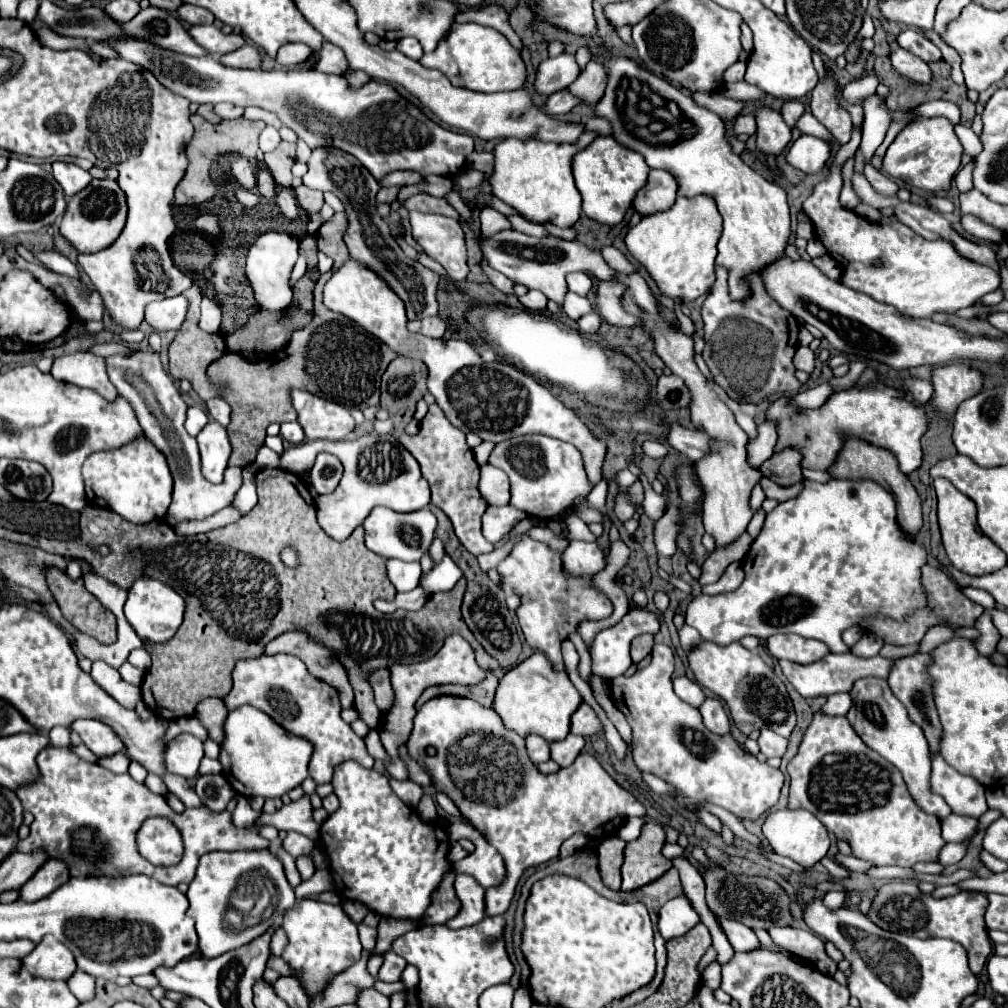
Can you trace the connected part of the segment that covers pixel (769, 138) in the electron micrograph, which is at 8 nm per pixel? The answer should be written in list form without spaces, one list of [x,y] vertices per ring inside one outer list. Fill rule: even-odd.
[[[758,105],[754,111],[754,119],[758,127],[756,129],[758,149],[762,149],[764,153],[772,153],[772,155],[782,153],[792,137],[792,129],[784,123],[782,115],[768,105]]]

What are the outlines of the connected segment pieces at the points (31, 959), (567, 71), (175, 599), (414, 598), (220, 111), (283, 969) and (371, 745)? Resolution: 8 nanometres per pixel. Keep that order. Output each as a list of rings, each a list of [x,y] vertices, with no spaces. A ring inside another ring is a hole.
[[[44,937],[20,963],[22,971],[36,973],[42,979],[66,981],[76,971],[72,953],[54,937]]]
[[[558,55],[554,59],[546,59],[540,63],[534,79],[534,89],[540,95],[552,95],[556,91],[566,89],[580,75],[578,63],[574,55]]]
[[[134,581],[132,587],[128,589],[126,605],[124,605],[124,613],[130,625],[136,629],[136,633],[142,639],[148,639],[152,643],[162,643],[170,639],[180,627],[184,619],[184,611],[186,611],[186,601],[174,589],[170,589],[170,585],[162,581]]]
[[[416,587],[414,591],[410,591],[410,593],[400,593],[400,595],[396,595],[396,599],[392,601],[396,607],[400,607],[400,609],[410,609],[410,611],[416,611],[416,609],[420,609],[424,603],[426,603],[426,593],[420,589],[420,587]]]
[[[214,105],[214,113],[220,115],[222,119],[236,119],[236,117],[242,117],[242,107],[236,107],[236,105]]]
[[[270,957],[268,959],[268,967],[276,969],[281,976],[293,976],[294,972],[290,966],[284,961],[284,959],[276,959],[276,957]]]
[[[368,731],[368,735],[364,737],[364,743],[366,743],[366,749],[368,753],[374,757],[374,759],[380,759],[384,761],[386,759],[386,751],[382,749],[382,743],[380,743],[380,737],[378,737],[378,731]]]

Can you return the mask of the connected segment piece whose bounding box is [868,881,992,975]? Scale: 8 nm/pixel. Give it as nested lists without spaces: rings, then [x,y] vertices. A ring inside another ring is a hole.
[[[892,881],[882,885],[876,891],[876,897],[872,901],[870,919],[888,931],[910,931],[920,939],[928,937],[946,937],[958,941],[968,951],[970,971],[974,975],[980,975],[988,955],[992,953],[992,943],[986,933],[984,925],[984,911],[986,911],[986,895],[984,893],[972,893],[972,891],[960,891],[958,895],[934,899],[930,895],[924,895],[918,891],[918,887],[912,881]]]

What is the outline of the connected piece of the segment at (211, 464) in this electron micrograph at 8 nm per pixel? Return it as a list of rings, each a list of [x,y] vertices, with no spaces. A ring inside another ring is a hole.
[[[208,421],[196,439],[200,449],[202,475],[210,483],[220,483],[230,457],[230,441],[226,429],[216,421]]]

